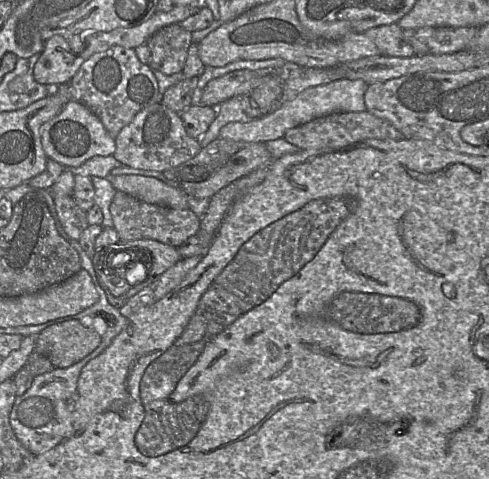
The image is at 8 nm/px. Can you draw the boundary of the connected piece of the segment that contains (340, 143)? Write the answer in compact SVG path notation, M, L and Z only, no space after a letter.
M368 111L333 113L314 119L298 127L289 129L283 136L300 150L343 149L368 139L398 140L404 136L388 121L376 117Z

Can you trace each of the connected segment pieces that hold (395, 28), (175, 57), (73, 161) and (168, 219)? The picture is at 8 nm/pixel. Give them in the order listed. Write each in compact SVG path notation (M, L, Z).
M397 23L371 28L364 32L379 49L380 55L408 58L415 55L413 47L408 44Z
M171 24L158 30L146 43L150 49L152 70L165 75L181 73L192 44L192 32L180 24Z
M70 100L52 119L40 128L44 152L65 168L78 167L93 156L110 156L116 150L116 141L106 131L100 119L85 105Z
M116 191L110 204L110 213L120 241L153 239L179 247L200 229L201 217L197 216L190 208L176 209L151 204L122 191Z

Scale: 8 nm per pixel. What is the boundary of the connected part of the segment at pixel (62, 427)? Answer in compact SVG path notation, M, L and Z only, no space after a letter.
M84 358L68 368L55 368L38 375L31 387L16 397L10 412L10 424L17 439L33 455L45 453L73 435L72 399L81 370L87 362Z

